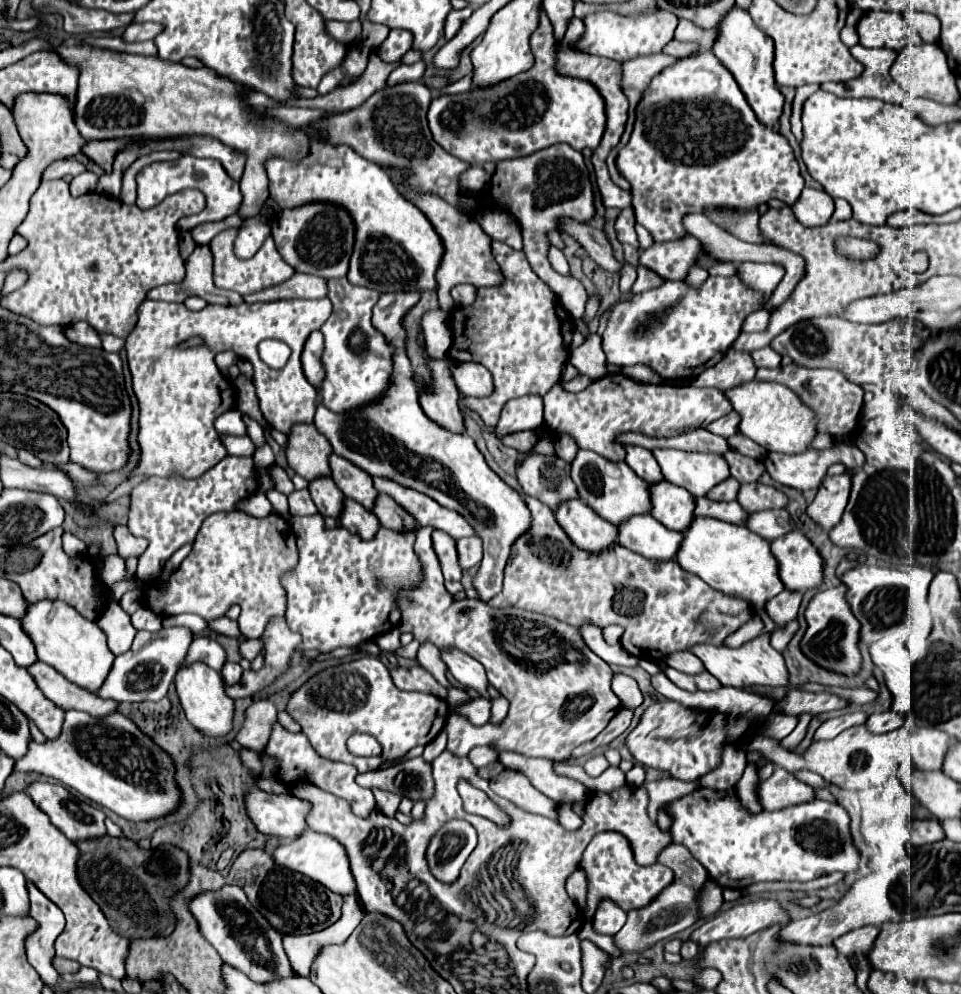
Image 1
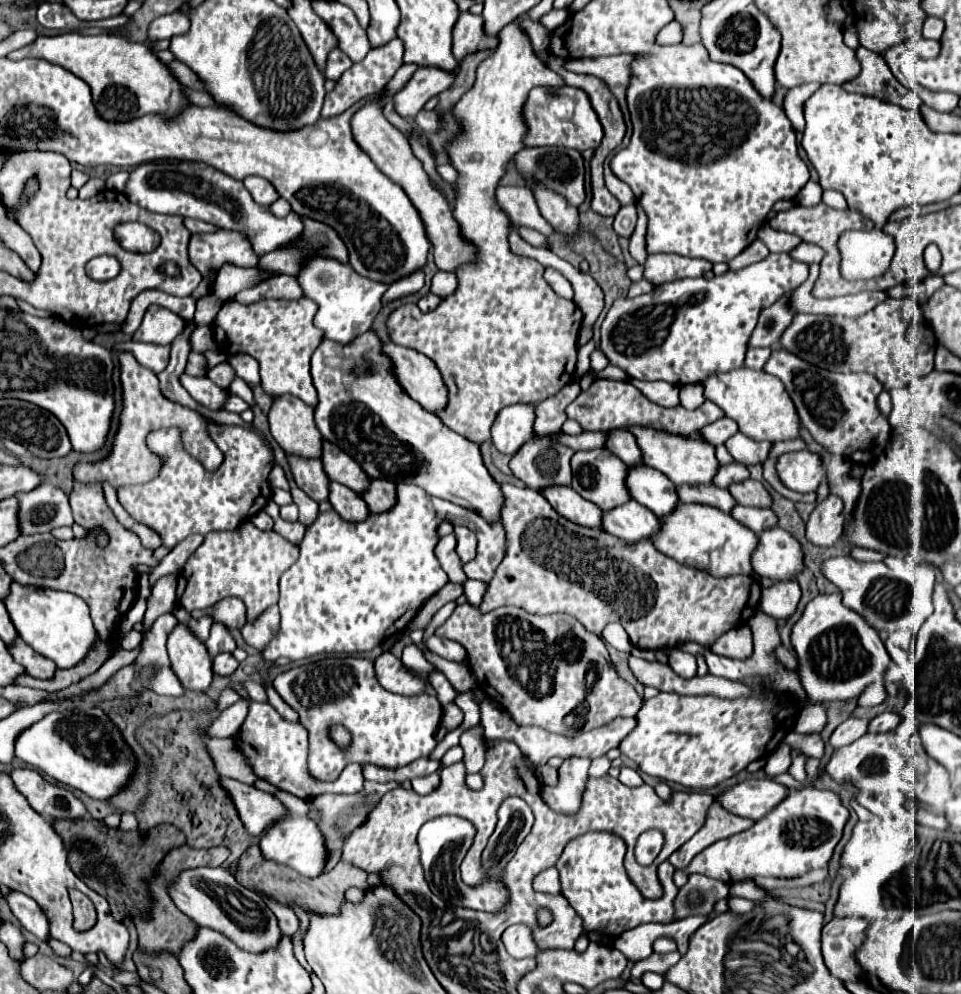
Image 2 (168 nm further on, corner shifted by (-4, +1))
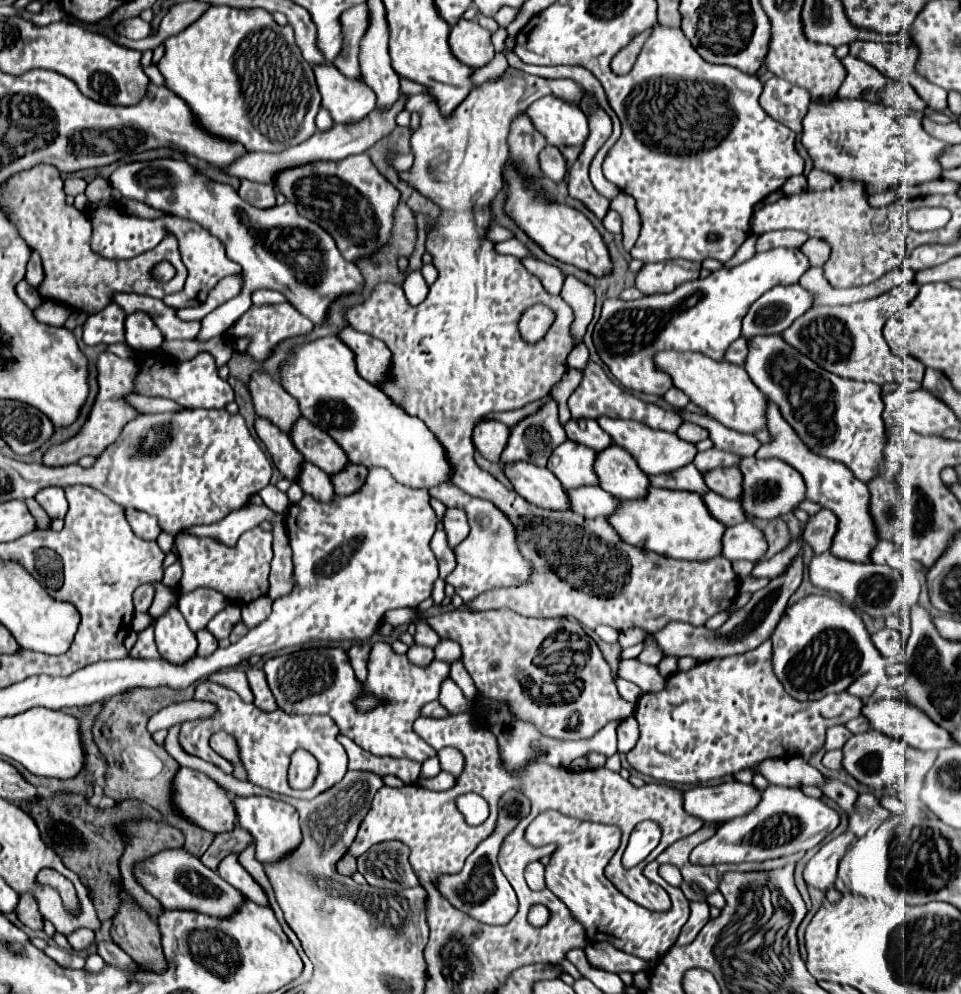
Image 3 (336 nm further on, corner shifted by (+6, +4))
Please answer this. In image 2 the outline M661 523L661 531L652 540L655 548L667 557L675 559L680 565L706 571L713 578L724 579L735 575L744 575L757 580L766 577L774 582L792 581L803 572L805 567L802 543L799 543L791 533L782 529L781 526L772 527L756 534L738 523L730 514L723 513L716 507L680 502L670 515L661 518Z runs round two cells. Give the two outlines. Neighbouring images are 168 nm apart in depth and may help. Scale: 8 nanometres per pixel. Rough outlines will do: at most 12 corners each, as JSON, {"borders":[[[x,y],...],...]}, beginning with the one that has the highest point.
{"borders":[[[679,502],[653,545],[717,579],[760,580],[758,534],[716,507]],[[781,526],[762,531],[750,563],[760,578],[803,572],[802,543]]]}

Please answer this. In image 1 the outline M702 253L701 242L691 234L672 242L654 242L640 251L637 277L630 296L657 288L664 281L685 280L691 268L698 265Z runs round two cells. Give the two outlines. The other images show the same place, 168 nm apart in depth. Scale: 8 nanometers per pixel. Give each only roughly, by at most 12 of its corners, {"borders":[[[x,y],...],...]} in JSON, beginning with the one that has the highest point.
{"borders":[[[688,234],[654,242],[639,265],[681,281],[698,265],[701,242]],[[636,266],[637,277],[630,296],[663,284],[648,268]]]}

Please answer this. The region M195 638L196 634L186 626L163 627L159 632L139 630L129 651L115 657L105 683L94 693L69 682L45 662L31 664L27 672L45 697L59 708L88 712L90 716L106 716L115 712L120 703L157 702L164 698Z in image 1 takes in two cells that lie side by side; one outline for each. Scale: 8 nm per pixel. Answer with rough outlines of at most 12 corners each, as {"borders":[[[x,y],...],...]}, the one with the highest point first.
{"borders":[[[139,630],[94,696],[161,700],[196,634]],[[35,662],[27,668],[39,690],[63,710],[106,716],[105,700]]]}

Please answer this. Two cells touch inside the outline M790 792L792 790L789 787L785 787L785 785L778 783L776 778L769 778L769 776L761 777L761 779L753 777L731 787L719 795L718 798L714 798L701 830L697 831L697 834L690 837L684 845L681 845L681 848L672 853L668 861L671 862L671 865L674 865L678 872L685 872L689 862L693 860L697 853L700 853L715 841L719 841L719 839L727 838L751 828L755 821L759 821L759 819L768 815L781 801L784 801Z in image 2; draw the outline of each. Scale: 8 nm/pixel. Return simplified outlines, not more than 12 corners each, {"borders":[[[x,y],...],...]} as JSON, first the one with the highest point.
{"borders":[[[776,778],[747,779],[718,796],[731,813],[768,815],[792,790]],[[714,798],[701,830],[668,861],[678,872],[705,847],[747,830],[753,820]]]}

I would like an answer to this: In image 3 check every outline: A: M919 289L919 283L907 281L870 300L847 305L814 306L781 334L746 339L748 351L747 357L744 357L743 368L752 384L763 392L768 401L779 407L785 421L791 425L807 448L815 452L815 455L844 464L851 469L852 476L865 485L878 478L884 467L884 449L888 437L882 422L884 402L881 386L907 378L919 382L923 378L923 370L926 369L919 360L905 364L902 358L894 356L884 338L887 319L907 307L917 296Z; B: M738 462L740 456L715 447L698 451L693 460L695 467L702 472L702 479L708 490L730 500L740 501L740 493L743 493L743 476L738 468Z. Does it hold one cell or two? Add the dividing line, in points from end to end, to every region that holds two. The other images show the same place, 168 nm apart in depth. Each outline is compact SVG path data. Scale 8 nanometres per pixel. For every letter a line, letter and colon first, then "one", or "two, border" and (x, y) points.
A: two, border (781, 334), (788, 343), (827, 371), (843, 378), (877, 383), (880, 386)
B: two, border (737, 465), (720, 466), (702, 472)

